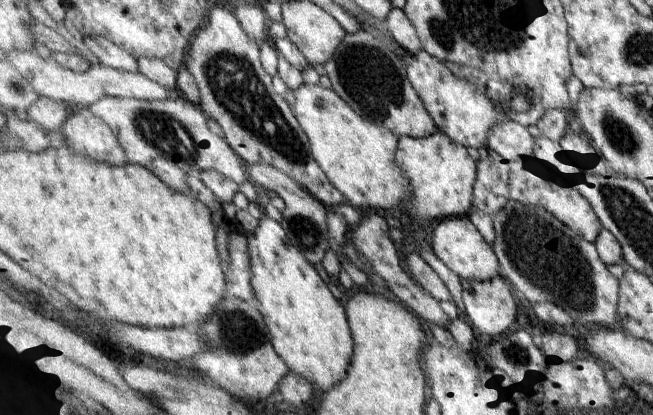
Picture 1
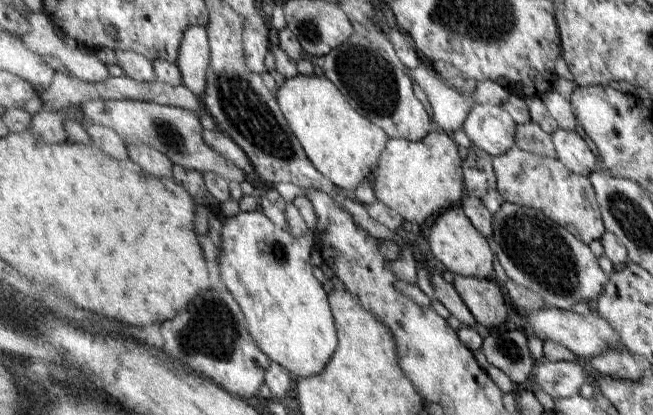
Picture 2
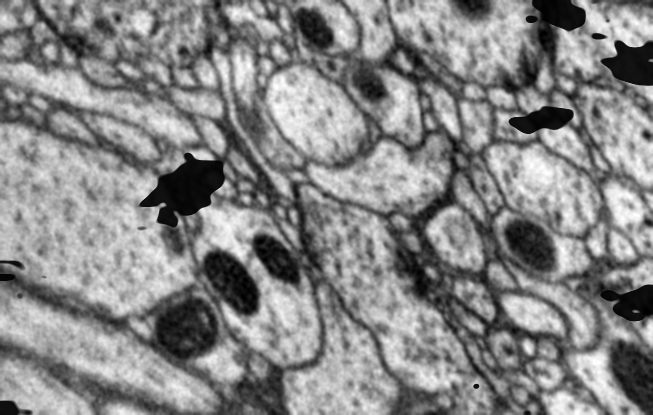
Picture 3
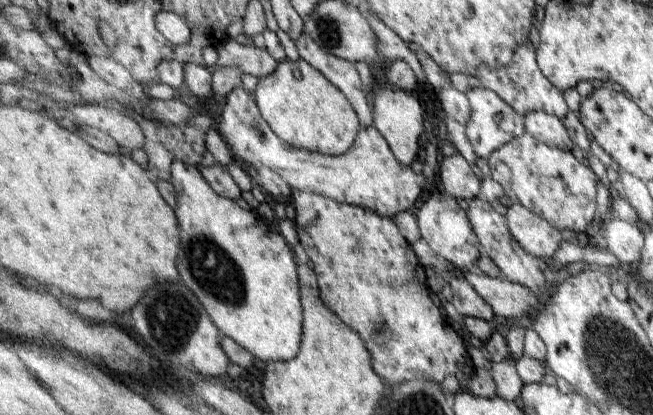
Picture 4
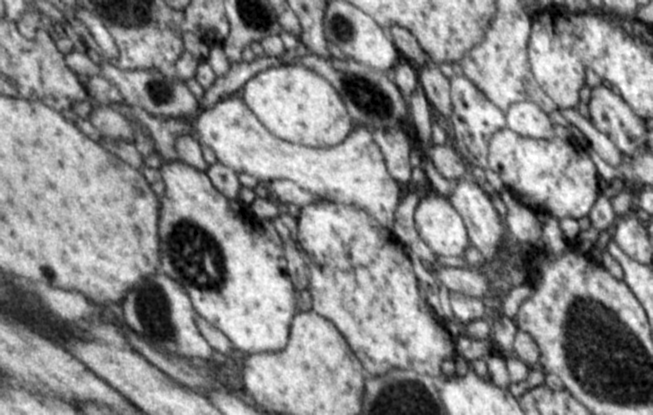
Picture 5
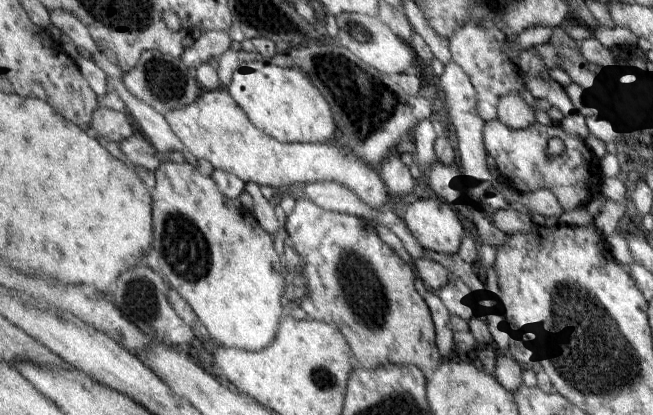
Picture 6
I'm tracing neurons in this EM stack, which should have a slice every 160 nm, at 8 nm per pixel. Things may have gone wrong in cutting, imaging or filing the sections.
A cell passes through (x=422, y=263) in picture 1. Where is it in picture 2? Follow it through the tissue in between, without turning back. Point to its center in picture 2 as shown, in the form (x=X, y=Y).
(x=449, y=296)

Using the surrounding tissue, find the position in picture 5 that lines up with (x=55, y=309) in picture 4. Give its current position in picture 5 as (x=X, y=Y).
(x=55, y=309)

